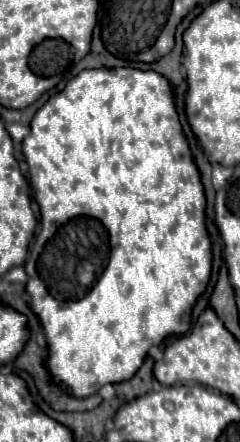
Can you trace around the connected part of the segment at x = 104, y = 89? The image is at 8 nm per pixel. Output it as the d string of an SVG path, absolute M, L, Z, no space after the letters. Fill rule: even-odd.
M132 67L86 69L78 73L72 81L68 81L68 85L60 93L50 97L38 109L38 113L30 123L30 135L24 137L22 141L22 153L26 155L34 199L40 207L40 231L24 263L24 269L28 273L26 283L26 293L30 295L28 305L42 325L48 347L48 369L52 369L52 377L56 377L60 385L68 385L68 393L72 393L72 397L90 397L98 393L100 387L106 383L122 383L132 379L134 373L140 369L150 347L160 345L170 333L174 335L184 333L190 325L192 305L206 289L212 271L210 237L204 225L206 199L200 183L200 173L192 163L188 143L182 135L168 79L154 71L140 71Z

